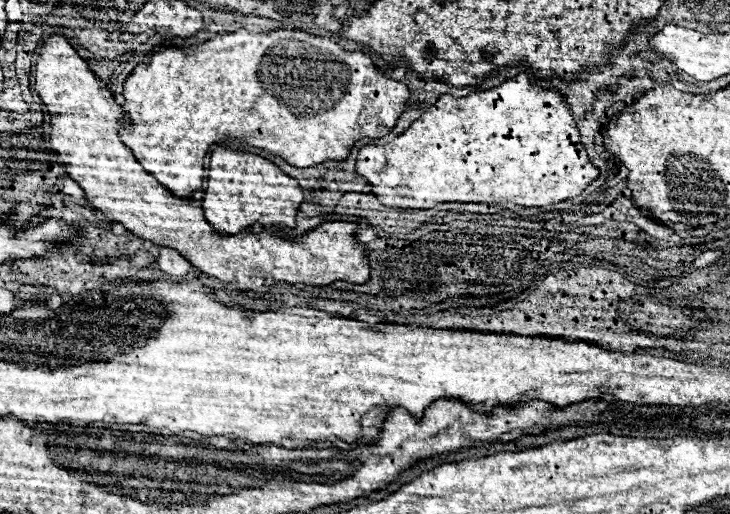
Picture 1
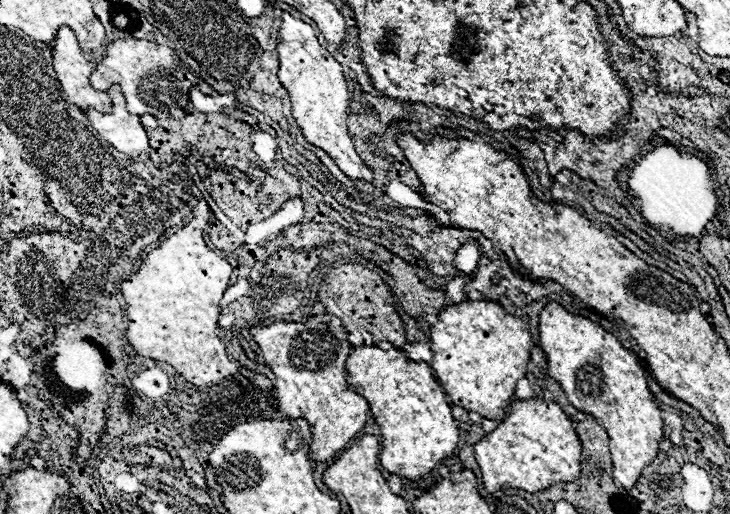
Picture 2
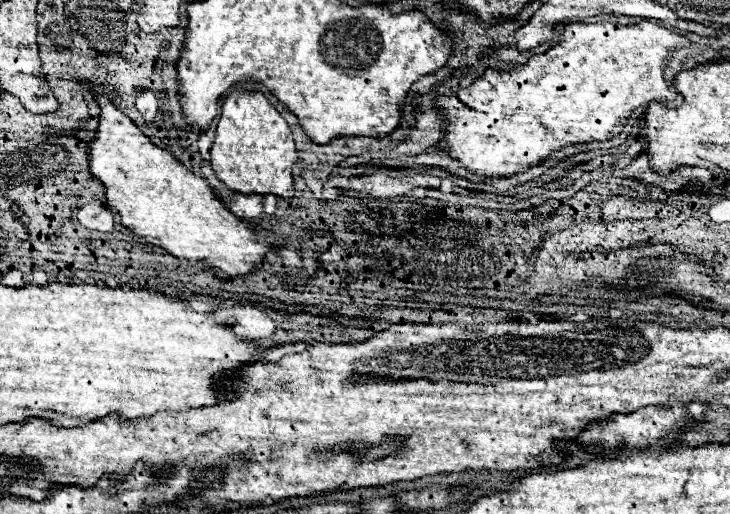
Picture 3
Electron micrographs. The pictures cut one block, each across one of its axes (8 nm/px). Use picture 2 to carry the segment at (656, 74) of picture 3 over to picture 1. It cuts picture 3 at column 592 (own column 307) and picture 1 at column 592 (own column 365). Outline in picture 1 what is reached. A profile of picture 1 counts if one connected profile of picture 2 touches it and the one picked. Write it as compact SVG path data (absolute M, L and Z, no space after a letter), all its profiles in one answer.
M520 72L496 88L470 92L462 98L442 94L434 106L388 144L362 146L356 160L356 172L374 186L374 194L384 206L428 210L438 202L494 204L508 200L526 208L546 206L578 196L594 178L598 178L600 168L586 156L566 96L556 88L546 90L532 84L530 76Z

